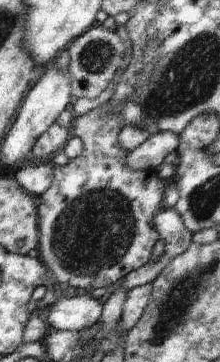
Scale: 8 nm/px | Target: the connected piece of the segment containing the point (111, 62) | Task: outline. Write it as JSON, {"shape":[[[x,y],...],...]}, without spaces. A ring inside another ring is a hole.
{"shape":[[[99,24],[93,25],[87,33],[83,33],[81,37],[74,40],[71,47],[68,49],[70,56],[69,69],[72,75],[72,94],[74,99],[95,99],[101,95],[111,79],[113,72],[121,67],[121,59],[125,55],[125,44],[128,40],[123,41],[113,29],[104,29]]]}

